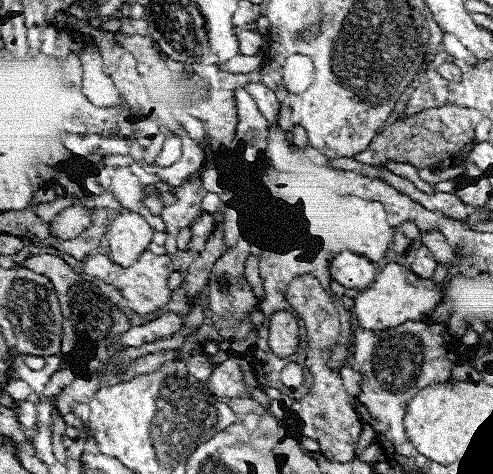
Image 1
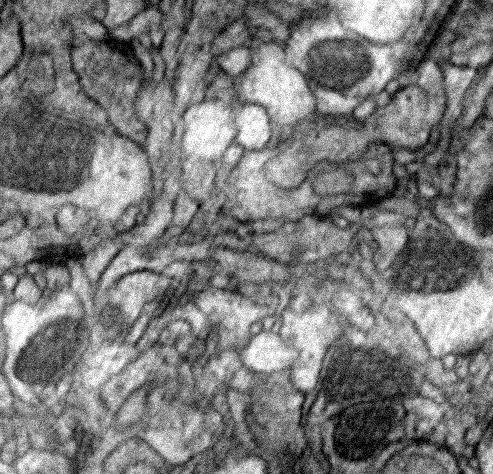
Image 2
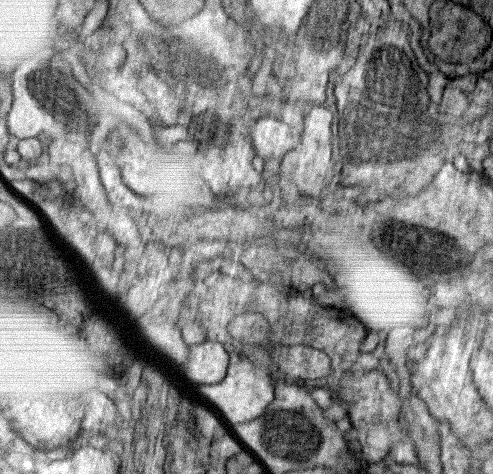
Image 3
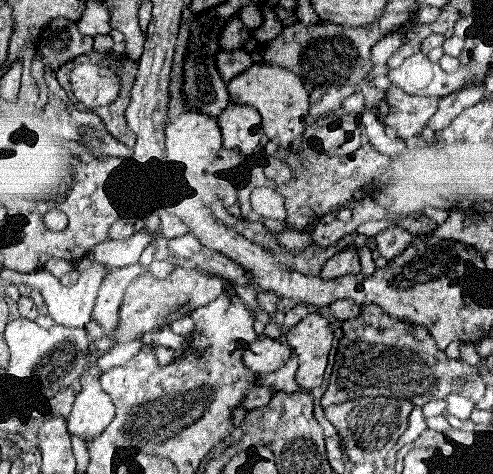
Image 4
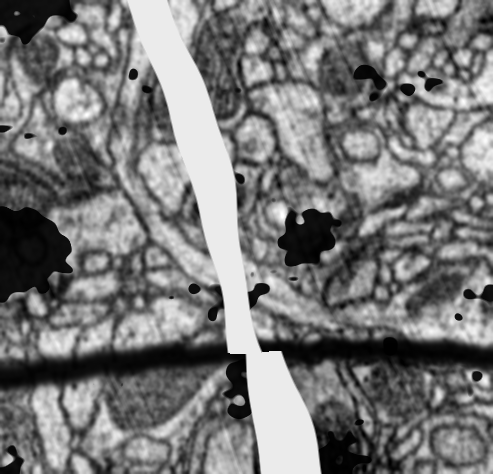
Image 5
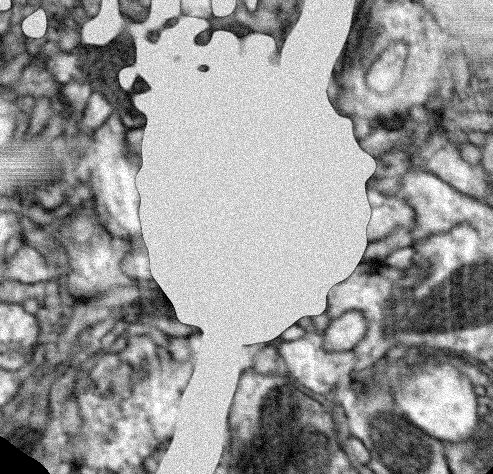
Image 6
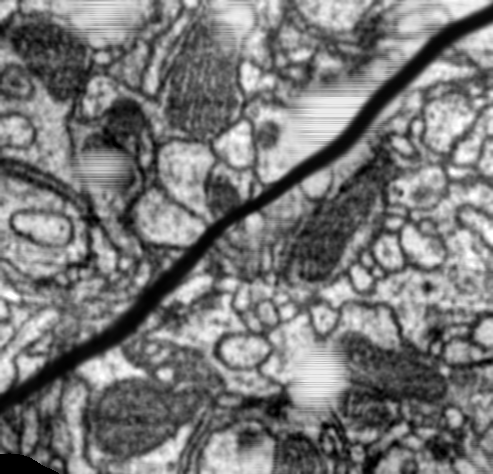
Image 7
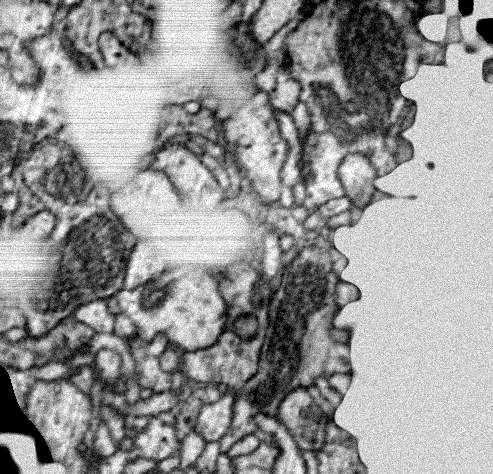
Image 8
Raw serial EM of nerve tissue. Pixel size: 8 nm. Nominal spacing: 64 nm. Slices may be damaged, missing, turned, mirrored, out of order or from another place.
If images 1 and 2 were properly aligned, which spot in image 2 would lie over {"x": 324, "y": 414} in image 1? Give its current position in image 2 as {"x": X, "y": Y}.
{"x": 402, "y": 124}

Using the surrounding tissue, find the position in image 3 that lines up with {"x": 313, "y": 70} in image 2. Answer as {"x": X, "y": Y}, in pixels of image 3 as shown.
{"x": 266, "y": 424}

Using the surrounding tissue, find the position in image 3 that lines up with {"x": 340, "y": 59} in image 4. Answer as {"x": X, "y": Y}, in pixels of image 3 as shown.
{"x": 302, "y": 437}

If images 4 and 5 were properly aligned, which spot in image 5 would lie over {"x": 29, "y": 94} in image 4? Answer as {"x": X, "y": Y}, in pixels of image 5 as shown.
{"x": 12, "y": 109}

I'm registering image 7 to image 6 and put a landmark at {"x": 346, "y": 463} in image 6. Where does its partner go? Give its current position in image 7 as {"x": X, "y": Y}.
{"x": 348, "y": 442}

